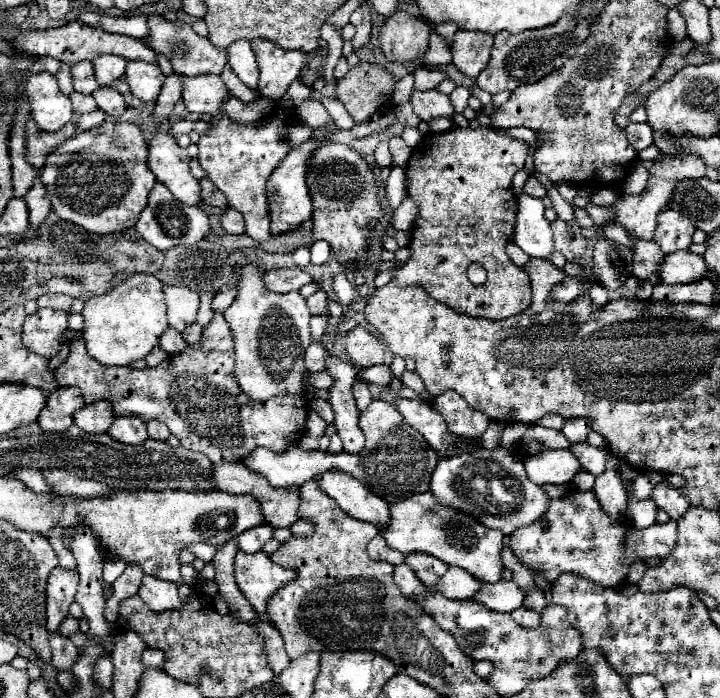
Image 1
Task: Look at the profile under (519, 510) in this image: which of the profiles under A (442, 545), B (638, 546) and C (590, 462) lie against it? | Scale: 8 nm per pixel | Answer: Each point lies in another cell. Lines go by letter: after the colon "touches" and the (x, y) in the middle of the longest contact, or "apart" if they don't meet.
A: touches (466, 512)
B: touches (532, 521)
C: apart

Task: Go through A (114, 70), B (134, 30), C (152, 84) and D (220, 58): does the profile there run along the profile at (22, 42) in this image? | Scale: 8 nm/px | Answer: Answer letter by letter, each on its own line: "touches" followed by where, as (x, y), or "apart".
A: touches (111, 53)
B: touches (108, 31)
C: touches (142, 59)
D: touches (148, 45)

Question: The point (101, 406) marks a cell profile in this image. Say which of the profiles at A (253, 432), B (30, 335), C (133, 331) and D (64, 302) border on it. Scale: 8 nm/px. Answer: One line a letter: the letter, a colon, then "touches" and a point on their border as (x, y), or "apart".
A: touches (92, 403)
B: apart
C: apart
D: apart

